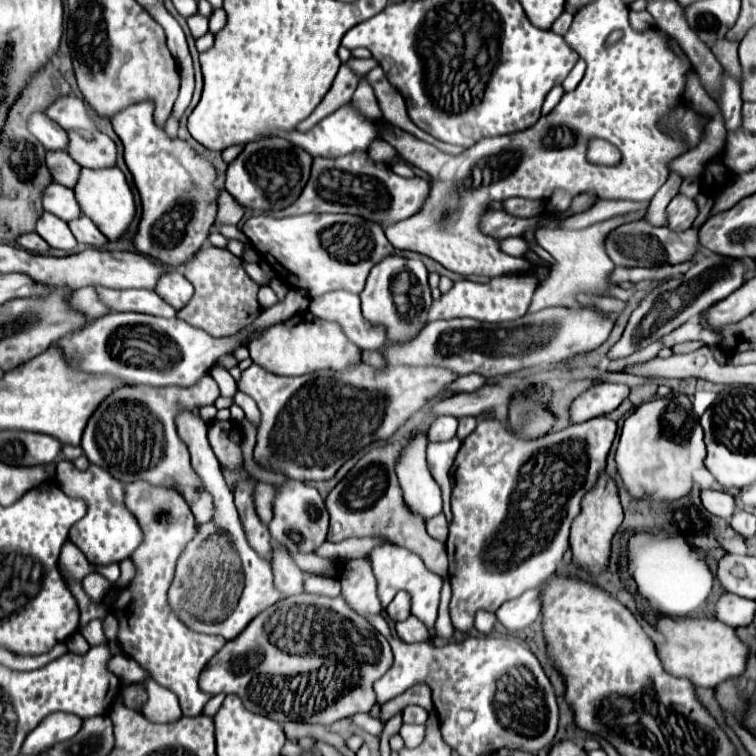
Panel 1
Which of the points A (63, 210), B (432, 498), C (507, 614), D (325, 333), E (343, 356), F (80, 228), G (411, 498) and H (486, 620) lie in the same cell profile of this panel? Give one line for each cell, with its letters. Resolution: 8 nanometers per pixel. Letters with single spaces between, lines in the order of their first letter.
A
B G
C
D E
F
H

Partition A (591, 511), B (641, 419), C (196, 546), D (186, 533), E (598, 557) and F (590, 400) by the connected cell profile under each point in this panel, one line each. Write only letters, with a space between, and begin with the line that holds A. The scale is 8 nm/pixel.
A E
B
C
D
F

